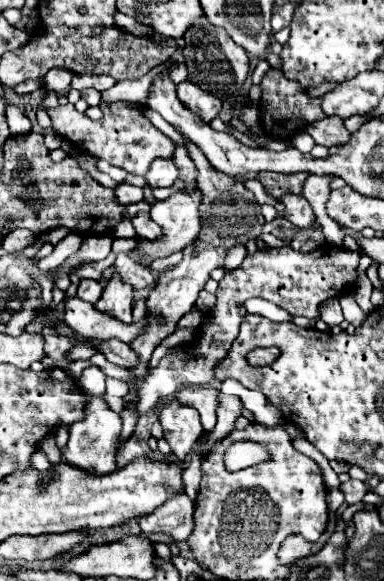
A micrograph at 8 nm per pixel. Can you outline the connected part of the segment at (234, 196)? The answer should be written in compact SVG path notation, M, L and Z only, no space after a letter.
M187 140L187 152L189 156L193 158L195 162L195 168L197 168L197 186L199 190L203 192L203 204L201 204L201 218L205 224L201 224L201 232L197 236L197 240L189 246L183 248L183 260L173 266L171 270L165 270L159 280L157 280L157 286L151 290L149 298L147 298L147 310L153 312L153 314L161 314L165 318L163 324L155 322L155 324L149 324L149 330L139 336L137 340L131 342L131 348L139 354L141 358L141 364L137 368L133 368L133 378L127 382L129 384L129 394L123 398L125 404L133 400L135 396L135 382L139 378L143 378L147 374L147 360L151 358L155 346L167 338L177 320L187 314L193 306L195 306L195 300L197 300L197 294L203 290L203 286L207 284L209 280L209 274L213 268L219 268L223 266L225 262L225 256L227 252L233 248L233 246L239 246L239 244L247 244L251 238L257 238L257 234L261 234L261 226L265 224L265 218L261 216L261 208L259 204L253 200L251 192L245 190L245 186L241 184L239 188L239 182L231 176L225 176L225 174L215 174L211 170L211 164L209 160L203 156L203 152L197 152L197 148Z

